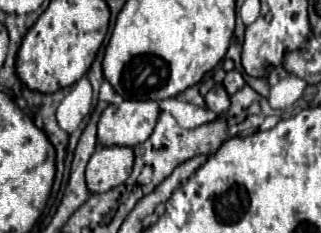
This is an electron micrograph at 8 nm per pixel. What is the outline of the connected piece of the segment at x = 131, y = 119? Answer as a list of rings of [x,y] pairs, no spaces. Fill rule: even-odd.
[[[124,100],[120,104],[110,104],[98,122],[98,144],[142,144],[152,134],[158,116],[160,106],[154,100]]]

